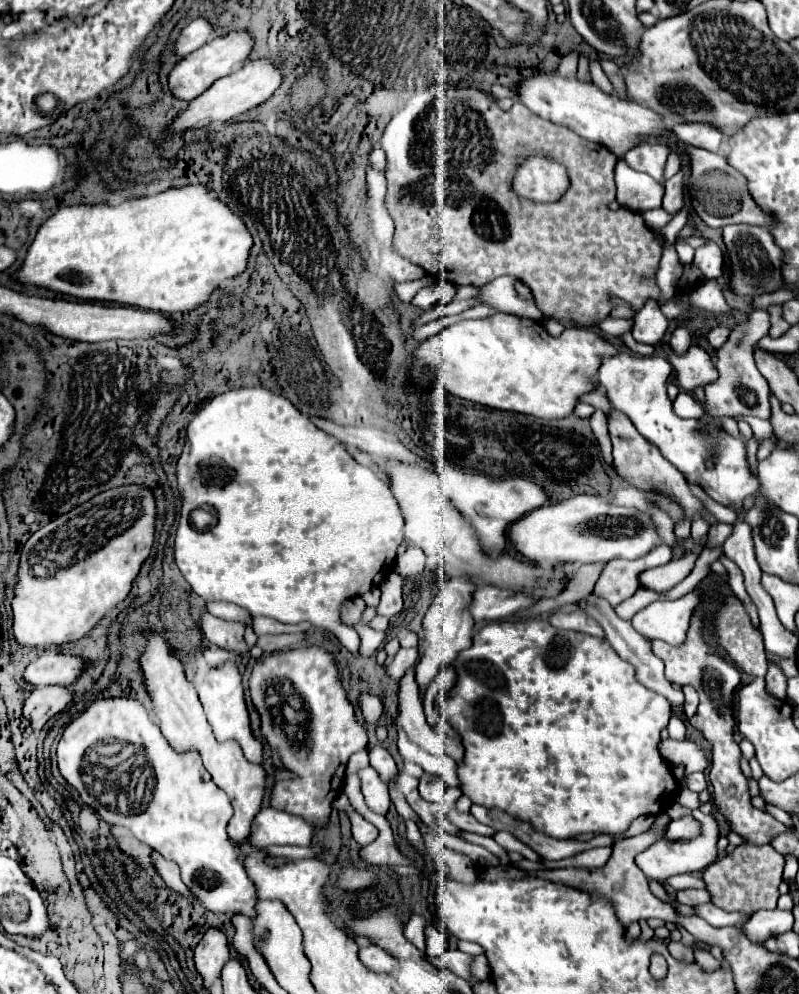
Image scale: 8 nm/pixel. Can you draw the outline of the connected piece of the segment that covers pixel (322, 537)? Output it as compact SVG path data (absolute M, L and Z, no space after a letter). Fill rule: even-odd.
M267 388L229 390L221 396L215 396L195 412L195 418L187 428L183 454L177 462L177 482L179 482L179 494L183 498L183 508L175 534L175 562L183 578L191 584L197 596L201 596L205 602L231 602L247 608L251 616L269 616L285 624L297 624L309 620L313 626L337 636L351 654L355 656L359 654L359 634L349 626L341 624L339 618L341 602L353 596L361 596L371 588L375 588L391 572L397 548L403 542L403 518L397 500L385 482L381 482L369 468L357 464L353 456L339 444L337 438L331 438L331 434L319 430L305 414L295 410L295 406L287 398L273 394ZM205 506L209 506L215 512L217 520L205 528L197 528L195 522L191 520L191 512Z

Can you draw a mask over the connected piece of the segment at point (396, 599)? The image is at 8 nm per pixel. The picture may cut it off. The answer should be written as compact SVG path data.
M391 572L385 580L383 580L383 594L381 594L381 602L375 608L377 616L385 616L391 618L397 612L401 612L403 608L403 598L401 598L401 576L397 572Z

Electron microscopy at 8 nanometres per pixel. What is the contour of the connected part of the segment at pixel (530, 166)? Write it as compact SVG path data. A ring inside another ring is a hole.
M543 154L527 158L517 166L513 178L513 190L519 196L537 200L537 202L555 202L567 190L569 178L565 166L547 160Z

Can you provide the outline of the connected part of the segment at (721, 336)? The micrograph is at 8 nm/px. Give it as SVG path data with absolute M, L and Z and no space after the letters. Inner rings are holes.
M717 326L717 328L713 328L705 338L707 338L707 342L709 342L711 346L719 348L719 346L723 346L723 344L727 342L727 338L729 338L729 330L723 328L723 326Z

